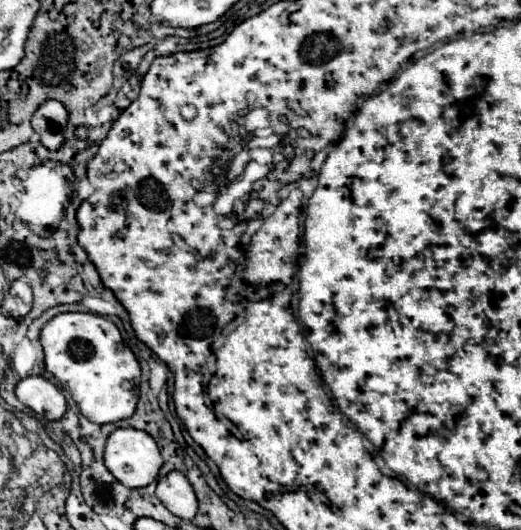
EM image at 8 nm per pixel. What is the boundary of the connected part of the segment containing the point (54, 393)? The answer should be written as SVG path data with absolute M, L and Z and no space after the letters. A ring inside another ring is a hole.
M30 375L22 379L16 385L16 397L38 417L44 417L48 421L58 421L66 413L66 399L62 391L44 377Z

